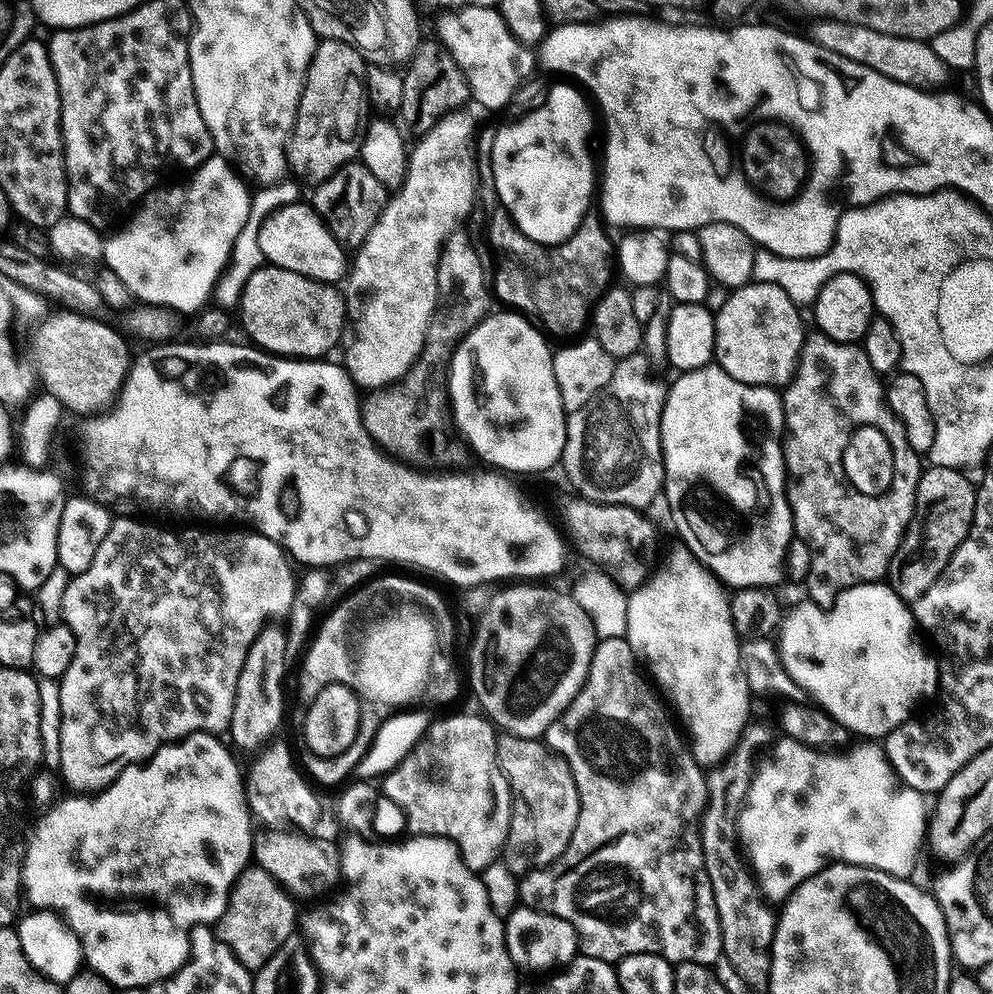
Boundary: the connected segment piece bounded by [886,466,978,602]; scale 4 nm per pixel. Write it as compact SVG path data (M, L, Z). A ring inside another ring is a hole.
M928 466L921 471L916 491L916 515L904 531L904 541L898 546L888 567L886 583L905 602L915 602L944 573L944 567L968 536L976 509L975 483L967 480L959 468Z

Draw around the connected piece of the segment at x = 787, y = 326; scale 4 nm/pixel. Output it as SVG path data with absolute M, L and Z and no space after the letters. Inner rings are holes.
M757 279L744 284L741 288L733 288L726 298L726 306L714 313L716 317L716 354L715 363L719 364L730 378L738 378L743 384L762 384L765 386L784 386L796 372L796 363L804 345L806 329L799 318L799 310L782 290L782 286L773 284L771 279Z

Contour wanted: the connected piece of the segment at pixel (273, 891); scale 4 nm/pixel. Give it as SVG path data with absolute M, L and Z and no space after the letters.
M259 866L245 867L233 882L226 910L222 910L214 925L216 939L228 947L244 968L255 970L266 966L266 962L270 962L270 958L274 958L285 947L284 943L291 938L292 932L294 936L298 908L292 903L293 897Z

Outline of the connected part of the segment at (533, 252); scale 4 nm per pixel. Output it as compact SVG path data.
M497 210L488 220L488 240L500 255L496 272L494 268L495 299L534 318L549 337L579 337L583 333L580 331L589 327L592 309L613 283L614 240L608 237L607 230L601 213L590 210L569 240L561 244L539 244L522 234L507 212Z

